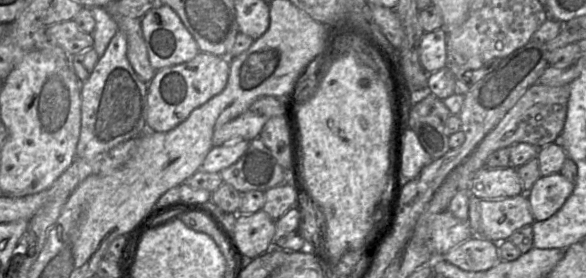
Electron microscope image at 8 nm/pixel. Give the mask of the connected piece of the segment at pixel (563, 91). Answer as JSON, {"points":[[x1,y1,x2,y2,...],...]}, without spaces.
{"points":[[537,82,529,87,474,151,458,165,459,190,469,191,475,174,485,167,488,157,500,148,508,148,517,143,528,143,541,148,557,142,564,127,568,98,569,85,547,86]]}

